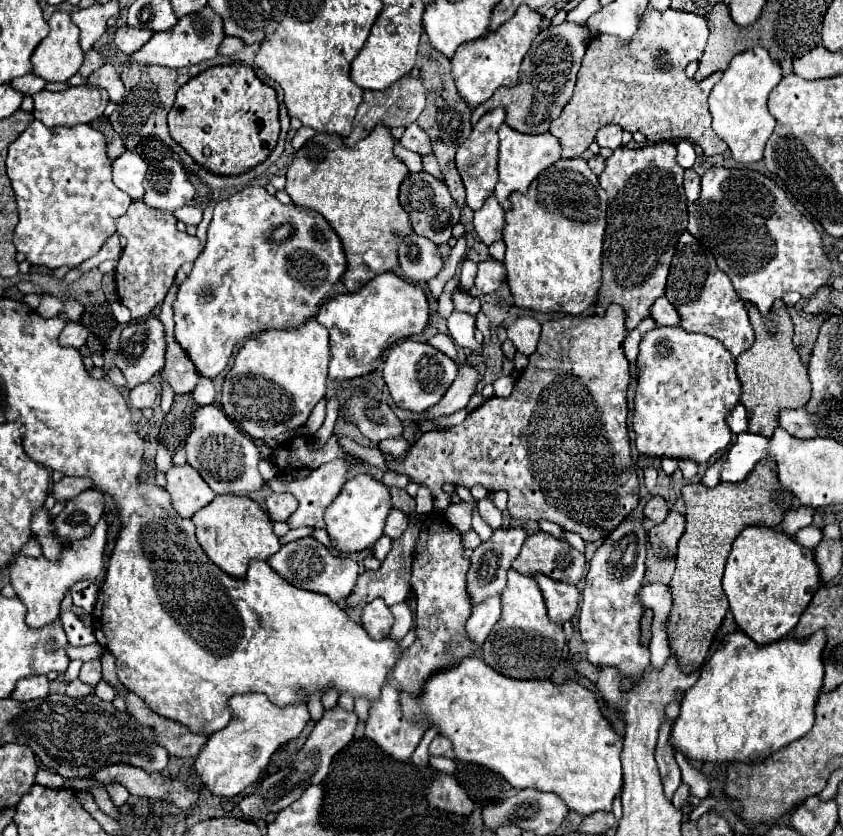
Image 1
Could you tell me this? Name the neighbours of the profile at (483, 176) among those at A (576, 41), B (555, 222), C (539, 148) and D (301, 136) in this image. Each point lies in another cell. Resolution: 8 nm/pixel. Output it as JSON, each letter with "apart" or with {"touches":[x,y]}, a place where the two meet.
{"A":{"touches":[492,109]},"B":"apart","C":{"touches":[497,157]},"D":"apart"}

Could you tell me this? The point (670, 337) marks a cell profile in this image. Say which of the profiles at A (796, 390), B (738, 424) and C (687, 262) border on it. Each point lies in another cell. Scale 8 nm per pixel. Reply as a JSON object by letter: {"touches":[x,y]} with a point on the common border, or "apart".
{"A":{"touches":[737,379]},"B":{"touches":[726,420]},"C":{"touches":[711,337]}}

